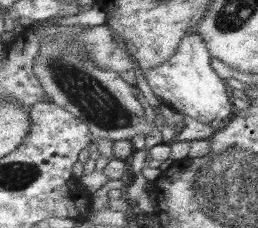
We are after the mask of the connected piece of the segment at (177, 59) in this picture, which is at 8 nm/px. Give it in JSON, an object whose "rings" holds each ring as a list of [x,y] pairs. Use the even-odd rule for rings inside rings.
{"rings":[[[197,29],[187,32],[182,45],[175,57],[149,71],[145,78],[152,91],[164,105],[170,106],[176,112],[198,119],[201,123],[211,123],[215,119],[224,122],[235,115],[235,108],[230,95],[230,87],[226,79],[221,79],[217,71],[211,67],[210,48],[207,47],[205,38]]]}

